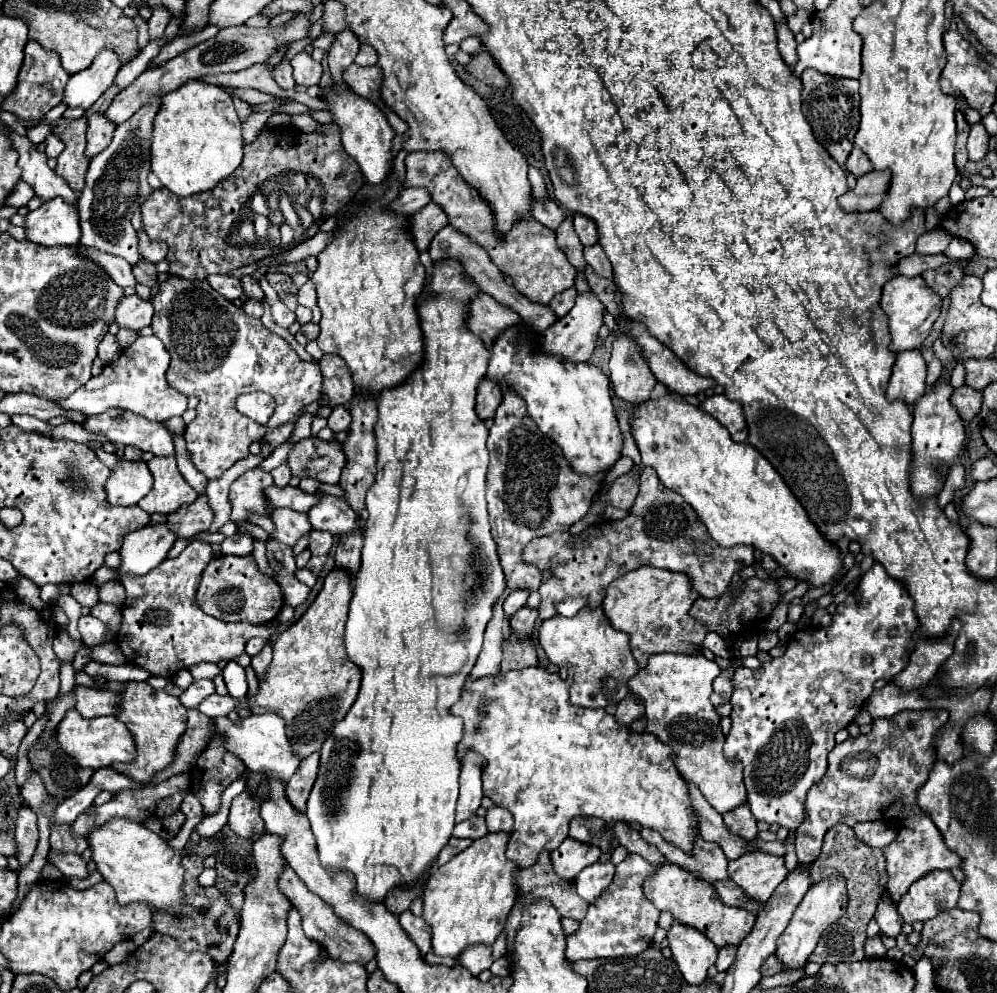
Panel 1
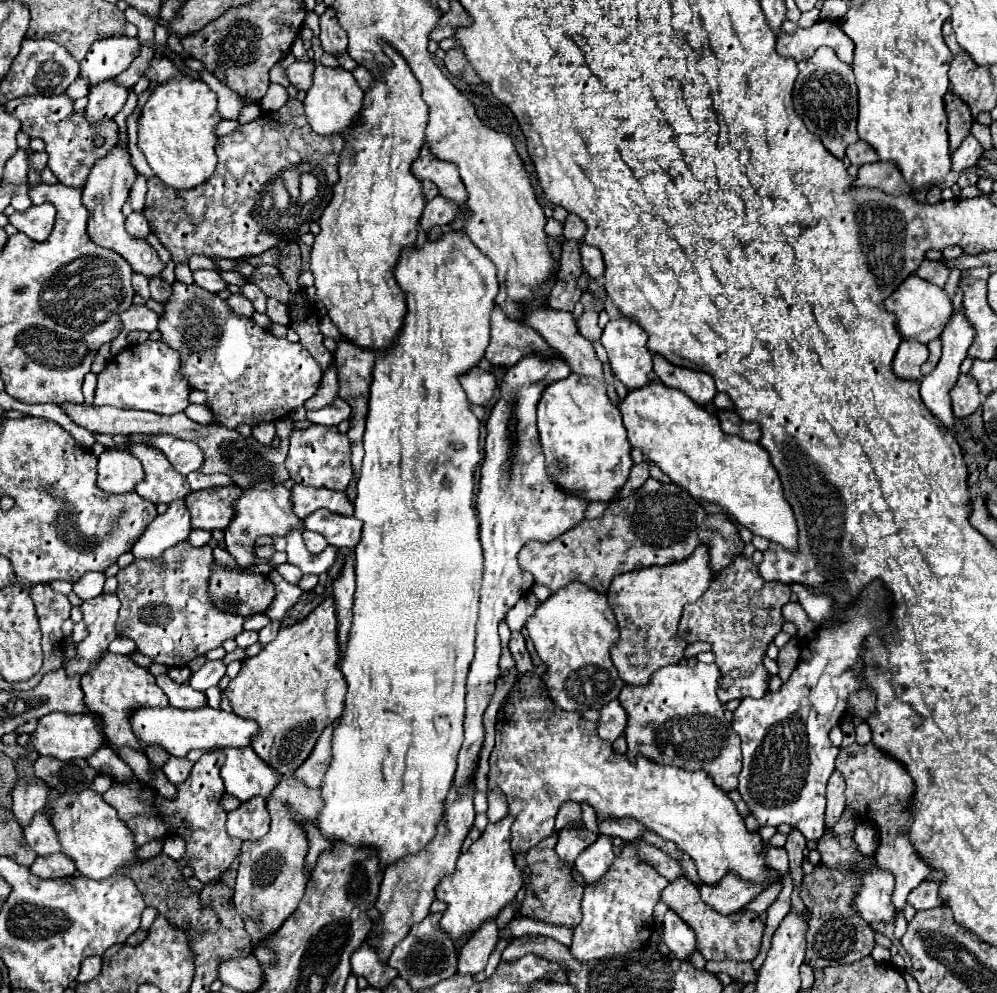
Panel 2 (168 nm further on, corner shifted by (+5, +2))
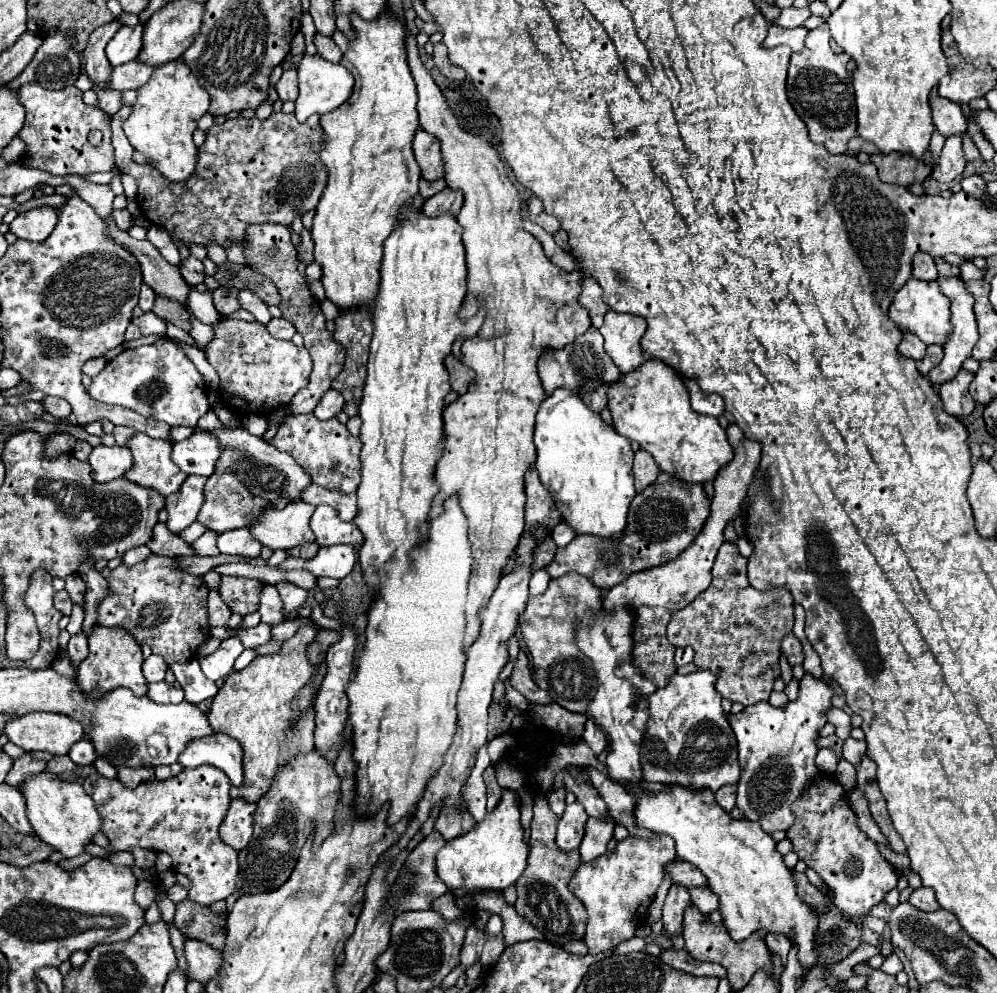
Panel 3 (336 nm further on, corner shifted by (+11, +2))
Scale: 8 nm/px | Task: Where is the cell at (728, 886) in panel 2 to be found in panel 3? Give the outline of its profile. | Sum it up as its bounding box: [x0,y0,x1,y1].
[689,888,717,914]

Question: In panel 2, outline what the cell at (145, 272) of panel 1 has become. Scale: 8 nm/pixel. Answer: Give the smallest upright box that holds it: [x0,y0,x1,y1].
[149,276,171,302]

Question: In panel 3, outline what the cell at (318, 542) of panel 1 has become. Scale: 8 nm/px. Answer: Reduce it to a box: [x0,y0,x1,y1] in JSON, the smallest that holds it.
[287,544,319,560]

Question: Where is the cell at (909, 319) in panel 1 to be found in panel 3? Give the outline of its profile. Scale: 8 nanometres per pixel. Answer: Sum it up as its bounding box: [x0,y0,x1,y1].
[889,278,951,344]

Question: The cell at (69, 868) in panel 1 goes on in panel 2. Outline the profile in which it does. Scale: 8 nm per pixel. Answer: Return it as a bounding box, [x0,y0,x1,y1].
[23,812,61,856]

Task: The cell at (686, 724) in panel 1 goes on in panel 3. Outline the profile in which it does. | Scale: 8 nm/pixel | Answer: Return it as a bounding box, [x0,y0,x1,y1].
[641,670,739,792]

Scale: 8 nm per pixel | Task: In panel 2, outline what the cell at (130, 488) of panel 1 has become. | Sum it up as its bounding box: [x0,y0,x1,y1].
[97,450,143,494]

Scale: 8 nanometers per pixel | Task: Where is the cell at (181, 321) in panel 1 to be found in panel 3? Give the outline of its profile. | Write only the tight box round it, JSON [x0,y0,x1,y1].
[205,318,311,416]

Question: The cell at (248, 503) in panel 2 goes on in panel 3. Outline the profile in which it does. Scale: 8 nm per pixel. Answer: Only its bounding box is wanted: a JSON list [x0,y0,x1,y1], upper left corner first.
[251,502,315,550]

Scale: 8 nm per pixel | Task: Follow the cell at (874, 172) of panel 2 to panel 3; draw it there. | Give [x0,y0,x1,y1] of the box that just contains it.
[871,150,931,186]

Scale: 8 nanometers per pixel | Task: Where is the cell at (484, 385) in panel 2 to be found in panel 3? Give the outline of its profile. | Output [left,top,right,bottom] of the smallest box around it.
[445,354,475,394]

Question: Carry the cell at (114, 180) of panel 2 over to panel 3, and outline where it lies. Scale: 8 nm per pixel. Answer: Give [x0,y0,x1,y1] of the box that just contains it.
[105,220,191,304]

